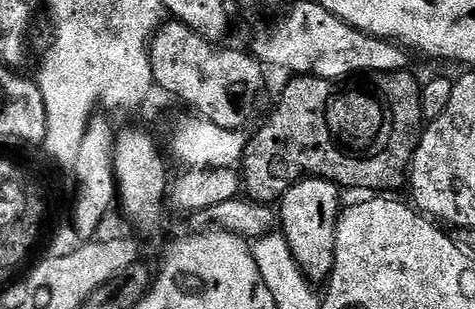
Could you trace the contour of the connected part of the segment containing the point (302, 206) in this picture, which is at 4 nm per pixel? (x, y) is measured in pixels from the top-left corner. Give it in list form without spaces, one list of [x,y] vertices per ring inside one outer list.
[[[304,178],[291,188],[285,190],[285,194],[279,200],[279,233],[287,240],[287,248],[291,250],[291,256],[295,256],[295,264],[307,276],[307,280],[314,284],[328,283],[335,268],[335,232],[337,231],[337,219],[341,216],[343,201],[342,191],[336,182],[328,182],[322,178]]]

